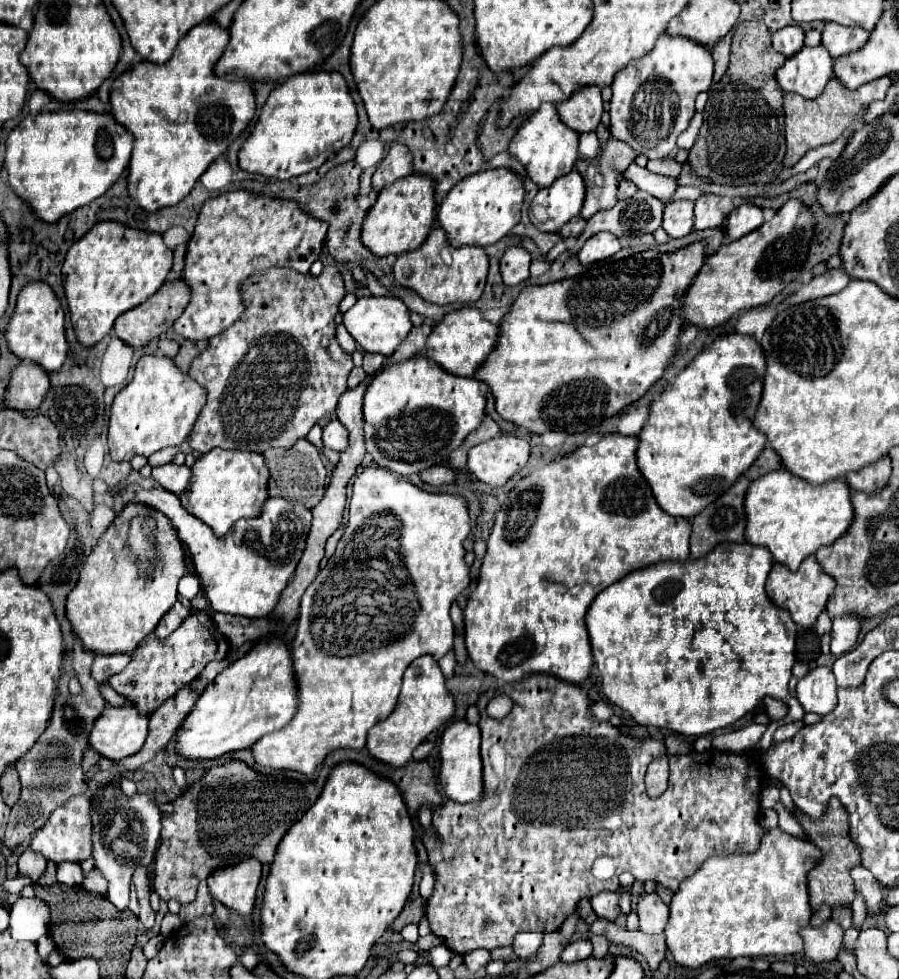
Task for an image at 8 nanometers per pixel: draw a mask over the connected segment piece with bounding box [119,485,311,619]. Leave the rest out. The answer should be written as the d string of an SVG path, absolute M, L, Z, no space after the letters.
M129 485L125 487L121 493L123 503L143 503L151 509L161 511L173 525L173 529L177 531L179 541L187 547L187 551L191 553L197 577L203 583L203 591L213 607L213 611L221 611L221 613L229 613L229 615L241 615L241 617L267 617L271 613L271 609L275 607L279 593L287 587L289 579L295 573L295 567L303 555L305 549L305 539L309 535L309 527L311 527L311 511L305 509L299 503L289 503L287 499L269 499L263 505L263 511L259 513L259 517L251 517L251 519L239 519L225 537L215 537L213 531L199 519L191 517L179 503L179 497L175 493L169 493L161 487L155 489L143 489L139 485Z

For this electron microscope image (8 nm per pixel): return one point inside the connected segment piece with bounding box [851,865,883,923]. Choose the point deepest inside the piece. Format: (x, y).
(865, 883)

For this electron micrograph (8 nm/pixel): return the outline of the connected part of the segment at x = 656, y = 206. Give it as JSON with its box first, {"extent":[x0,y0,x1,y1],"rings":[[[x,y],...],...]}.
{"extent":[569,191,665,253],"rings":[[[637,191],[631,199],[617,201],[613,209],[595,213],[587,221],[577,241],[569,243],[569,253],[579,253],[583,243],[599,231],[611,231],[615,237],[639,237],[645,233],[653,233],[661,225],[663,209],[665,205],[659,199],[651,197],[645,191]]]}

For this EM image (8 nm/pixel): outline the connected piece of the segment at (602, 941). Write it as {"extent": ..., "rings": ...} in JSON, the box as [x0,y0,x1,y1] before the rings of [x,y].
{"extent":[591,935,609,959],"rings":[[[595,935],[595,937],[591,937],[591,943],[593,943],[593,957],[603,959],[609,951],[609,941],[603,935]]]}

